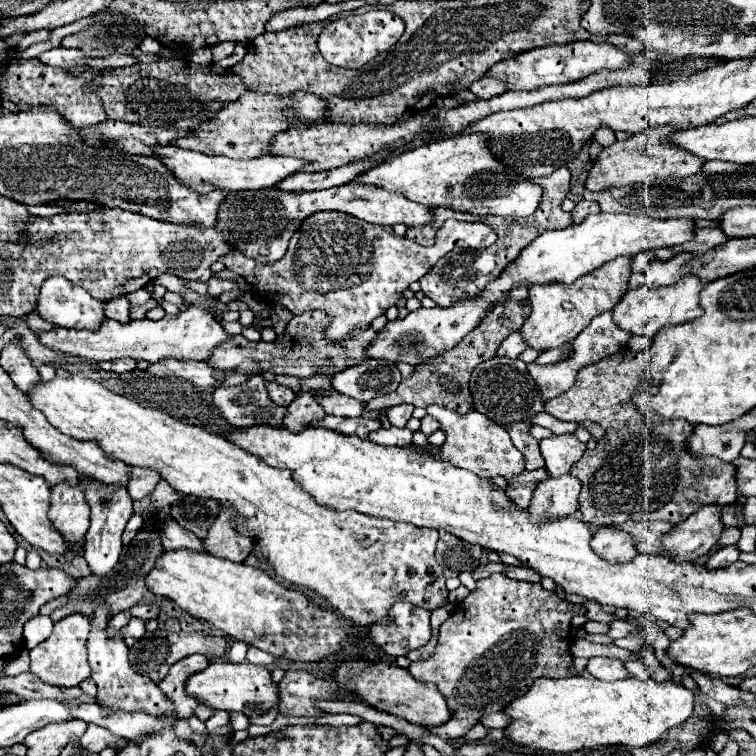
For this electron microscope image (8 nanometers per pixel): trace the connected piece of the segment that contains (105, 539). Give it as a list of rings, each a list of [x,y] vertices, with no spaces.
[[[82,477],[86,481],[86,499],[88,505],[92,509],[92,523],[90,529],[86,533],[86,545],[84,545],[84,559],[88,561],[88,567],[92,571],[92,575],[104,579],[112,573],[114,565],[118,563],[120,551],[122,551],[122,531],[128,523],[128,519],[132,517],[132,499],[128,495],[128,491],[124,487],[116,487],[116,485],[104,485],[104,483],[96,483],[94,479]]]

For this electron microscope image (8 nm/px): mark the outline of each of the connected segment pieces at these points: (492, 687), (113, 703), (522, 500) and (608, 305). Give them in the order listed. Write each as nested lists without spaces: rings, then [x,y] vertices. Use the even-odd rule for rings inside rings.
[[[492,573],[490,577],[480,579],[476,589],[458,603],[456,611],[440,627],[434,653],[426,661],[414,661],[408,667],[416,679],[436,683],[448,701],[452,719],[440,727],[430,727],[430,731],[442,739],[464,737],[480,721],[480,715],[508,707],[510,701],[516,699],[516,687],[520,697],[530,689],[534,679],[556,679],[570,675],[574,661],[570,653],[570,619],[576,613],[584,613],[584,609],[564,599],[550,599],[550,593],[546,593],[542,585],[514,581],[504,573]]]
[[[102,603],[92,617],[92,627],[90,627],[90,637],[88,637],[88,661],[92,667],[92,679],[98,685],[98,703],[104,707],[112,709],[122,709],[122,711],[146,711],[150,715],[158,717],[168,717],[174,719],[172,715],[172,703],[166,699],[166,695],[158,689],[158,685],[140,673],[136,673],[130,665],[128,659],[128,645],[124,643],[122,633],[116,633],[114,637],[108,637],[108,603]]]
[[[536,469],[536,471],[522,471],[520,475],[514,475],[508,485],[506,485],[506,493],[508,497],[512,497],[516,501],[518,507],[528,507],[532,501],[532,491],[536,489],[536,485],[540,481],[544,481],[548,477],[546,469]]]
[[[620,255],[596,271],[582,275],[572,285],[562,283],[544,283],[544,285],[532,285],[530,287],[530,303],[532,313],[522,325],[522,335],[528,343],[528,347],[548,351],[552,347],[558,347],[566,341],[572,341],[582,329],[590,325],[590,321],[600,315],[602,311],[610,311],[620,297],[628,289],[628,279],[632,275],[632,257]]]

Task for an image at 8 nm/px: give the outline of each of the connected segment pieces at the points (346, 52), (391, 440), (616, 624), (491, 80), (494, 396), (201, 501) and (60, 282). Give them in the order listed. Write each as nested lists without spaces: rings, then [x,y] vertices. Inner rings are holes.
[[[374,9],[368,13],[348,15],[348,17],[330,21],[318,37],[318,49],[330,65],[360,69],[376,55],[390,49],[402,37],[402,33],[404,33],[404,21],[398,15],[386,9]]]
[[[390,427],[390,429],[378,429],[378,431],[372,431],[368,435],[368,439],[372,443],[378,443],[378,445],[386,445],[386,447],[410,447],[412,445],[412,431],[408,427],[404,429],[398,429],[398,427]]]
[[[612,621],[610,625],[608,625],[608,637],[612,637],[612,639],[618,639],[618,637],[626,637],[626,635],[630,635],[630,631],[634,631],[636,629],[636,625],[634,623],[630,623],[630,621]]]
[[[484,75],[482,79],[474,81],[470,91],[478,97],[478,99],[490,99],[494,95],[500,95],[506,91],[506,83],[502,79],[496,79],[496,77],[488,77]]]
[[[492,357],[474,367],[470,377],[470,391],[474,397],[474,409],[500,425],[522,421],[536,397],[536,385],[526,369],[526,363],[520,359],[502,357]]]
[[[186,495],[180,501],[172,505],[172,519],[176,519],[184,529],[192,531],[196,537],[204,539],[208,533],[208,527],[216,521],[216,515],[220,513],[220,503],[214,499],[194,497]]]
[[[54,275],[48,281],[44,281],[42,289],[40,289],[40,297],[38,297],[38,305],[36,311],[42,319],[46,319],[48,323],[54,323],[58,327],[68,327],[68,329],[88,329],[88,331],[98,331],[98,327],[102,325],[102,321],[106,319],[104,313],[106,303],[94,299],[92,295],[88,295],[88,291],[84,291],[78,285],[72,285],[72,281],[64,279],[62,275]]]

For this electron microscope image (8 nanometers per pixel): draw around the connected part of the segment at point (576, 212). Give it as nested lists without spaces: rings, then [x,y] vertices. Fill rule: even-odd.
[[[580,201],[580,203],[572,209],[574,223],[584,221],[584,217],[586,217],[588,213],[600,213],[600,205],[598,205],[596,201]]]

